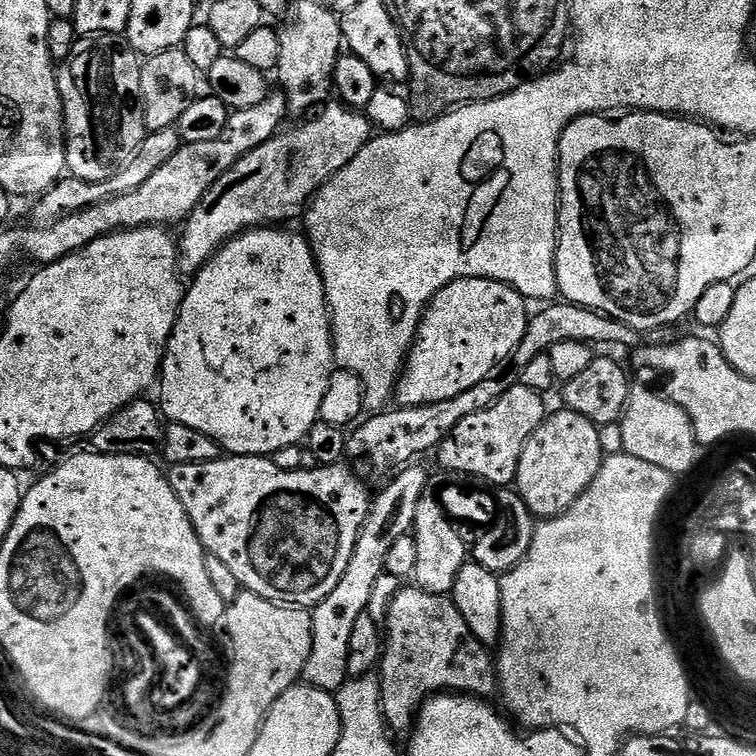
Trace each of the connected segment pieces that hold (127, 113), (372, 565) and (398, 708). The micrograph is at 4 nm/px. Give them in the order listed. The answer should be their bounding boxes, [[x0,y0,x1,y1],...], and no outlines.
[[56,36,146,184],[302,466,429,693],[378,586,498,733]]

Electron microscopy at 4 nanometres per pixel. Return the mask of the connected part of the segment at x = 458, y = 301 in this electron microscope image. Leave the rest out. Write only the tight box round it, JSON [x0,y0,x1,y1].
[394,278,530,408]

